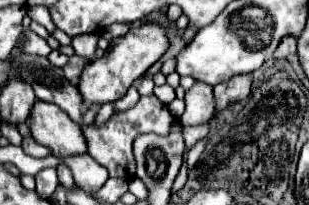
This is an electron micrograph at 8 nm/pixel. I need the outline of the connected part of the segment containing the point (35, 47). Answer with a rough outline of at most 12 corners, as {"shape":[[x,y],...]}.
{"shape":[[31,30],[23,32],[29,40],[23,46],[25,54],[47,56],[49,44]]}

